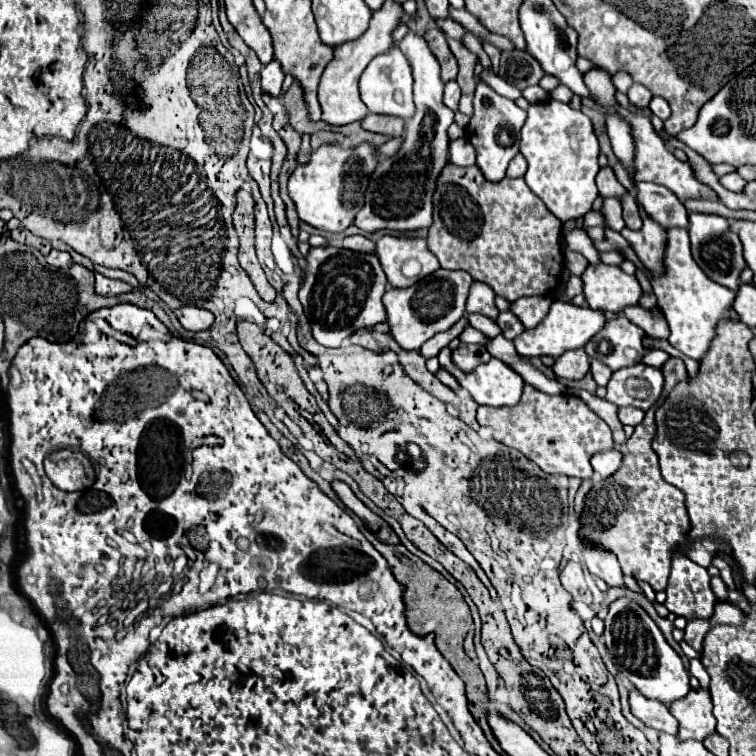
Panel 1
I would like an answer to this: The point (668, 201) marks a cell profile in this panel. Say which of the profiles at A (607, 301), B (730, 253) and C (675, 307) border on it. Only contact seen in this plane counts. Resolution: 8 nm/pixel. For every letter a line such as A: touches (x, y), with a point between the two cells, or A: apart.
A: apart
B: touches (688, 220)
C: touches (677, 226)

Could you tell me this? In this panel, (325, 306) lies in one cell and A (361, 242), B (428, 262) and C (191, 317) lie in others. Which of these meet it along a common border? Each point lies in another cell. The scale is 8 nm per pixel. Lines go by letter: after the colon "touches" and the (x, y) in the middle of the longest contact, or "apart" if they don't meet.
A: touches (355, 251)
B: touches (382, 269)
C: apart

